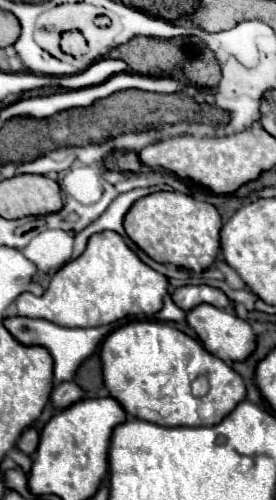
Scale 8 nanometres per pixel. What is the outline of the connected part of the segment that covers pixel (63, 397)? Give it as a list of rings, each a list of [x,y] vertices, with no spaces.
[[[57,383],[51,393],[51,401],[57,409],[65,409],[81,399],[83,399],[83,389],[77,383]]]

